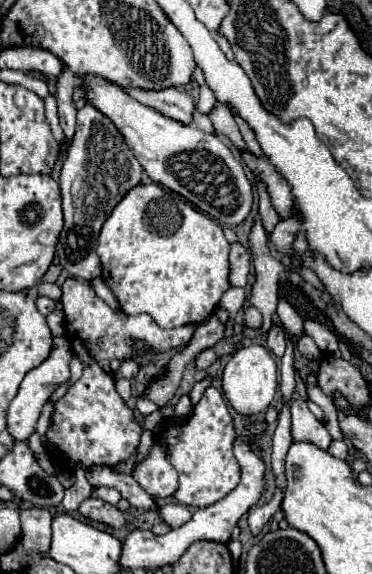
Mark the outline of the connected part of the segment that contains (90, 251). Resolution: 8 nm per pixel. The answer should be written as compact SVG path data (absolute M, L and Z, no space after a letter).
M86 103L84 109L78 111L76 133L70 141L68 157L60 175L64 229L56 245L56 255L62 269L66 269L72 277L82 281L92 281L100 277L100 257L96 253L100 229L114 211L114 207L132 187L140 183L140 179L142 167L124 143L124 137L120 135L116 125L92 103Z

